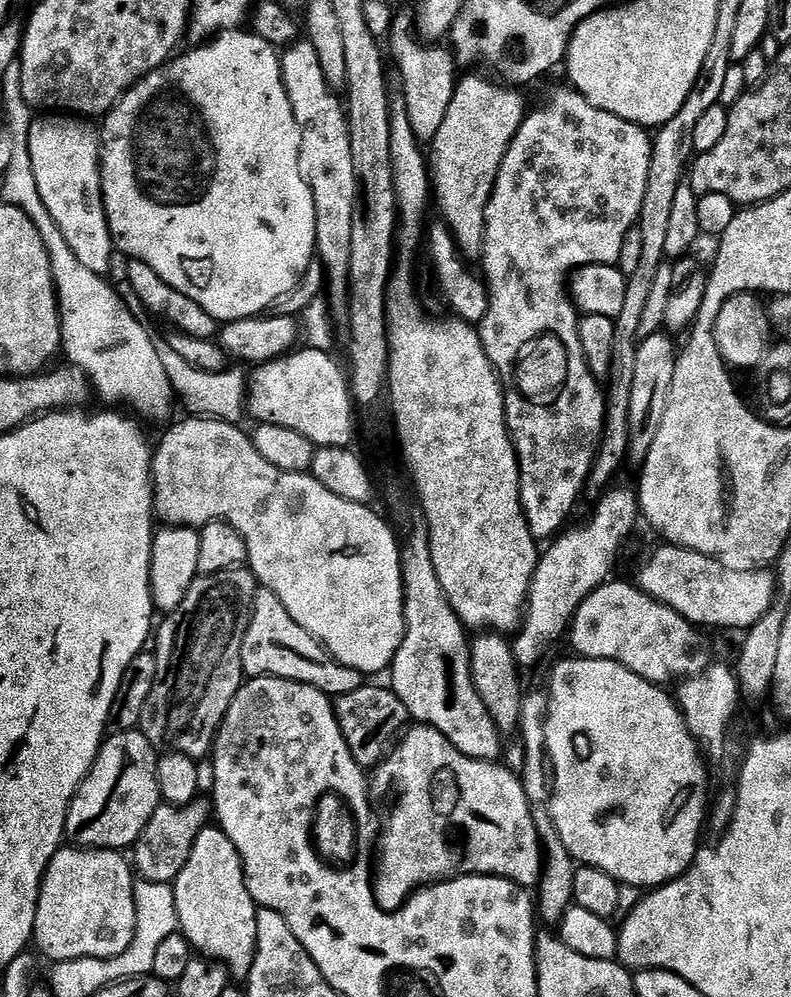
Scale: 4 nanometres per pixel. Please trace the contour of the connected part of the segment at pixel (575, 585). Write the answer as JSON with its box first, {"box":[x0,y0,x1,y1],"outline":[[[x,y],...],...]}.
{"box":[511,486,641,669],"outline":[[[612,486],[599,497],[596,509],[592,512],[592,517],[585,524],[580,524],[577,528],[569,527],[561,531],[559,535],[551,541],[552,544],[547,549],[543,549],[540,557],[540,564],[536,568],[536,573],[532,579],[532,586],[528,591],[528,603],[526,611],[522,617],[522,623],[515,633],[516,640],[511,641],[512,652],[516,658],[517,665],[521,669],[528,668],[531,664],[536,664],[548,652],[548,647],[559,638],[560,635],[569,631],[572,620],[580,608],[580,603],[584,601],[595,588],[599,588],[613,575],[612,567],[616,564],[616,559],[620,556],[620,551],[624,548],[624,543],[628,540],[628,535],[636,528],[636,519],[641,519],[640,501],[637,493],[628,488],[616,488]]]}

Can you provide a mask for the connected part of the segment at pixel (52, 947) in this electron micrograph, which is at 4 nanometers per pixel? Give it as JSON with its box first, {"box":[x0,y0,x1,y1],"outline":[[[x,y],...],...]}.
{"box":[35,847,136,962],"outline":[[[61,847],[54,854],[44,875],[36,911],[35,943],[40,943],[56,962],[120,955],[120,948],[126,950],[135,936],[136,885],[132,868],[119,851],[69,847]]]}

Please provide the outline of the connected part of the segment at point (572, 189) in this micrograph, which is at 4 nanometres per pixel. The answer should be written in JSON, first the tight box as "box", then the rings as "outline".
{"box":[478,91,654,538],"outline":[[[567,91],[558,93],[545,108],[540,108],[537,112],[529,111],[525,115],[514,142],[508,147],[492,197],[488,200],[488,208],[484,212],[485,241],[482,257],[484,256],[484,268],[488,271],[486,287],[490,303],[488,313],[479,321],[478,331],[484,342],[484,349],[506,389],[505,411],[508,414],[508,428],[516,445],[516,456],[520,460],[520,500],[524,503],[524,512],[531,526],[532,535],[537,538],[555,537],[569,523],[567,520],[572,507],[579,502],[580,495],[585,495],[588,476],[592,472],[596,456],[600,453],[600,441],[604,439],[604,421],[608,418],[605,389],[602,384],[600,388],[599,382],[596,381],[599,380],[597,373],[593,372],[588,359],[584,357],[584,347],[580,341],[581,317],[576,305],[572,303],[569,280],[577,268],[584,268],[587,264],[616,264],[619,261],[619,256],[624,252],[624,243],[628,240],[628,231],[631,228],[633,231],[637,227],[644,211],[654,143],[653,137],[647,136],[644,133],[647,131],[641,125],[594,106],[580,92]]]}

